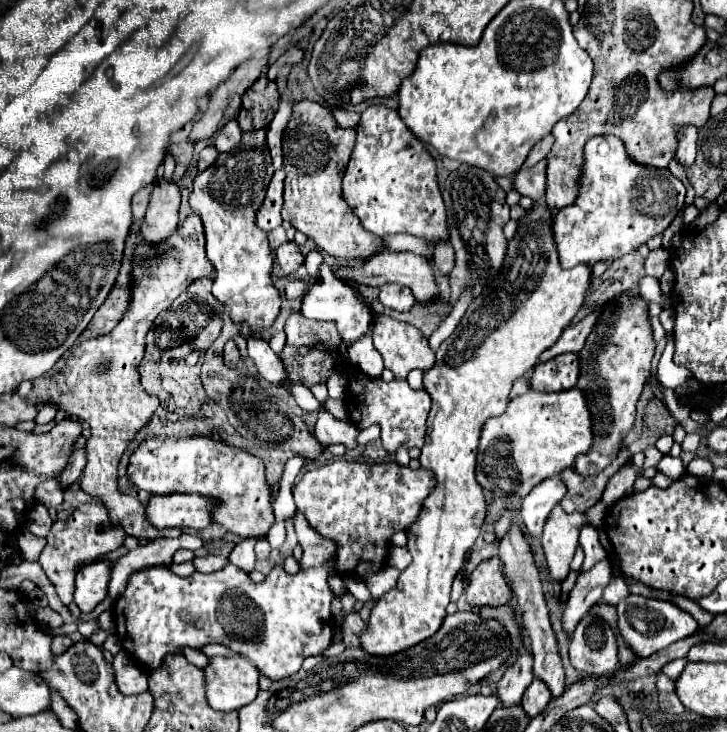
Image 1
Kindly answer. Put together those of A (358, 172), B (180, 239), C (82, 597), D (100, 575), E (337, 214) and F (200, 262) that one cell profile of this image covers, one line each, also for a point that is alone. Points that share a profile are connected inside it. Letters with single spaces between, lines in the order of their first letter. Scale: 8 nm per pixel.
A
B F
C D
E

